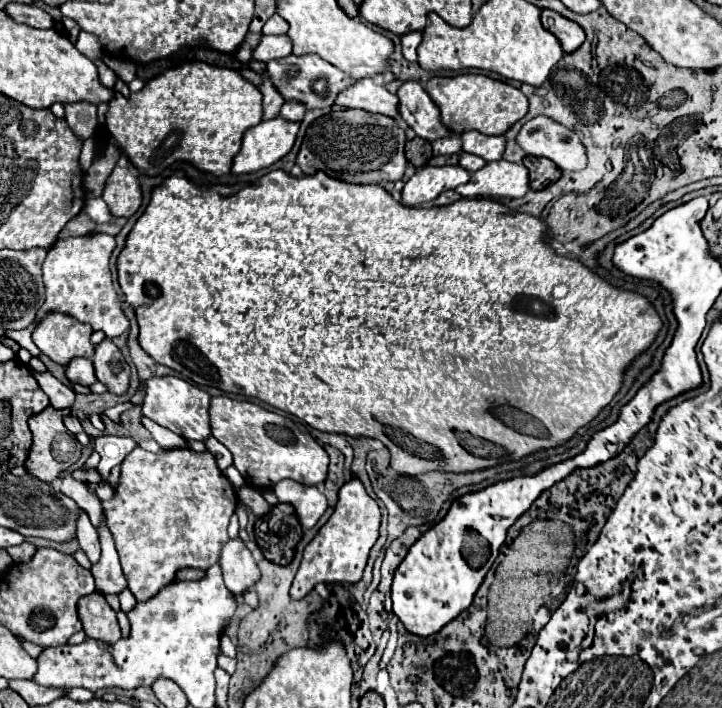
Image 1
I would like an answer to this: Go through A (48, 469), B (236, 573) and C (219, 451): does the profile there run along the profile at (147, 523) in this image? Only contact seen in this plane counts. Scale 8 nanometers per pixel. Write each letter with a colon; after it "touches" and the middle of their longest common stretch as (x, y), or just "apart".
A: apart
B: touches (222, 548)
C: touches (214, 461)

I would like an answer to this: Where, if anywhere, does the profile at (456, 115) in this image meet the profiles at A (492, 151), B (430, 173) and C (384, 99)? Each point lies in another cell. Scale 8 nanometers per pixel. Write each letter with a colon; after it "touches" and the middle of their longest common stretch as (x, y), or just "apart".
A: touches (482, 133)
B: apart
C: apart

